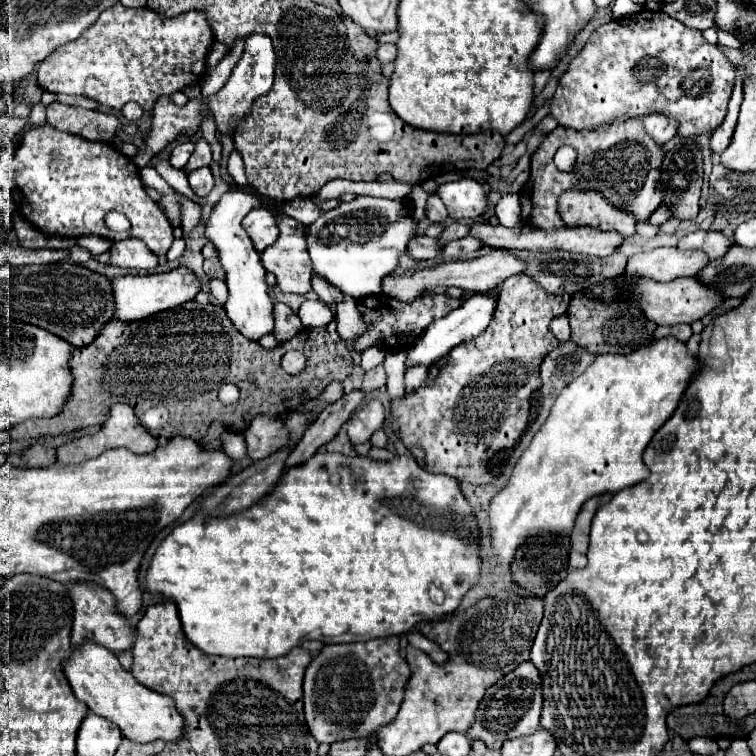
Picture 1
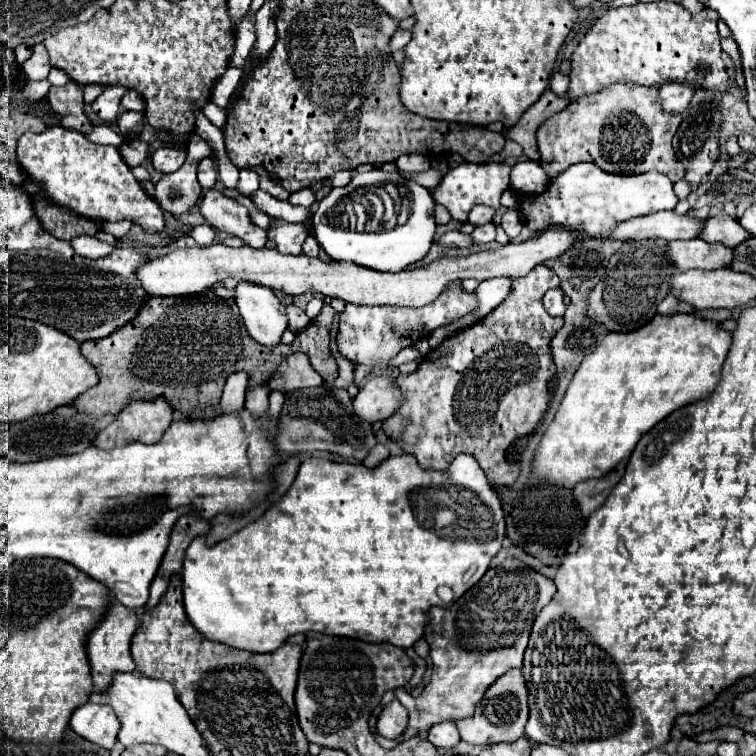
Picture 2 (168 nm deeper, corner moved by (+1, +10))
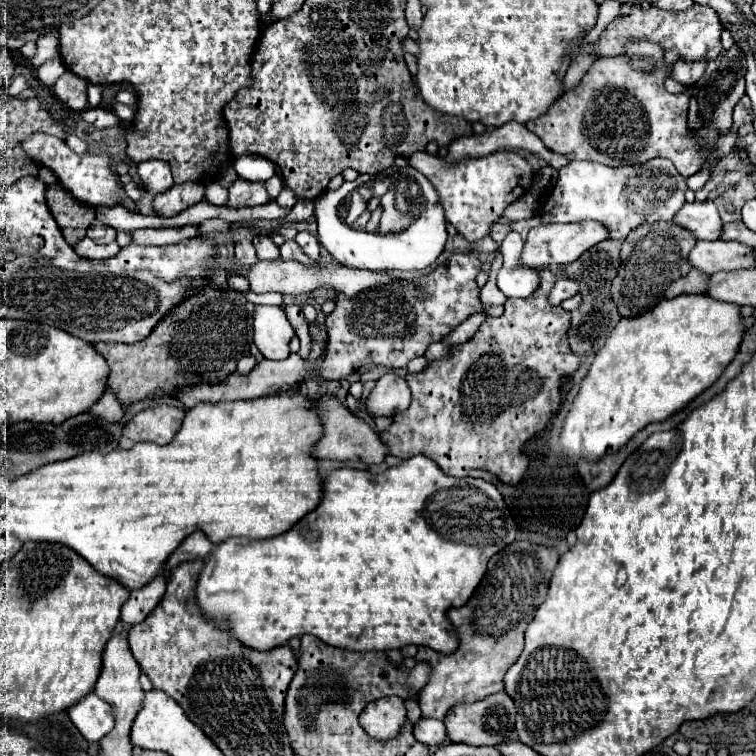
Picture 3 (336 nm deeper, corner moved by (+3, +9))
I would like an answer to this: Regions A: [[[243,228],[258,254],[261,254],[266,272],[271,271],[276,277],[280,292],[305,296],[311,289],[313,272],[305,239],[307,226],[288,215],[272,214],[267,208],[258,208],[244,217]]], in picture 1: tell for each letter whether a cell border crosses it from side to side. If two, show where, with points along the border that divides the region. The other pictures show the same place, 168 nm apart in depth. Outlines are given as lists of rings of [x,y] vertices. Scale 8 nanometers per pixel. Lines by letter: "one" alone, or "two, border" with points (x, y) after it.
A: two, border (275, 214), (275, 223), (278, 227), (277, 237), (261, 254)

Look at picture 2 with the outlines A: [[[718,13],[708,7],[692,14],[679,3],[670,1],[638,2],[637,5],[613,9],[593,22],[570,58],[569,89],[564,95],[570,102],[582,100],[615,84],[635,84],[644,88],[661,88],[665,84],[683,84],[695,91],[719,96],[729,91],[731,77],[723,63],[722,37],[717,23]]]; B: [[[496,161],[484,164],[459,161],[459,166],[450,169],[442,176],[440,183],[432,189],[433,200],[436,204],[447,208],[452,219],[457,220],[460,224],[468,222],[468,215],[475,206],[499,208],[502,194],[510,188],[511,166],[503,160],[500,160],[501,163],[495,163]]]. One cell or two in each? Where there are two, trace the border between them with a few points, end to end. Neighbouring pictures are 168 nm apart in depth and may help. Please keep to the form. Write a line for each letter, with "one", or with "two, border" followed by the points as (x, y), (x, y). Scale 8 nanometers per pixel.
A: one
B: one

